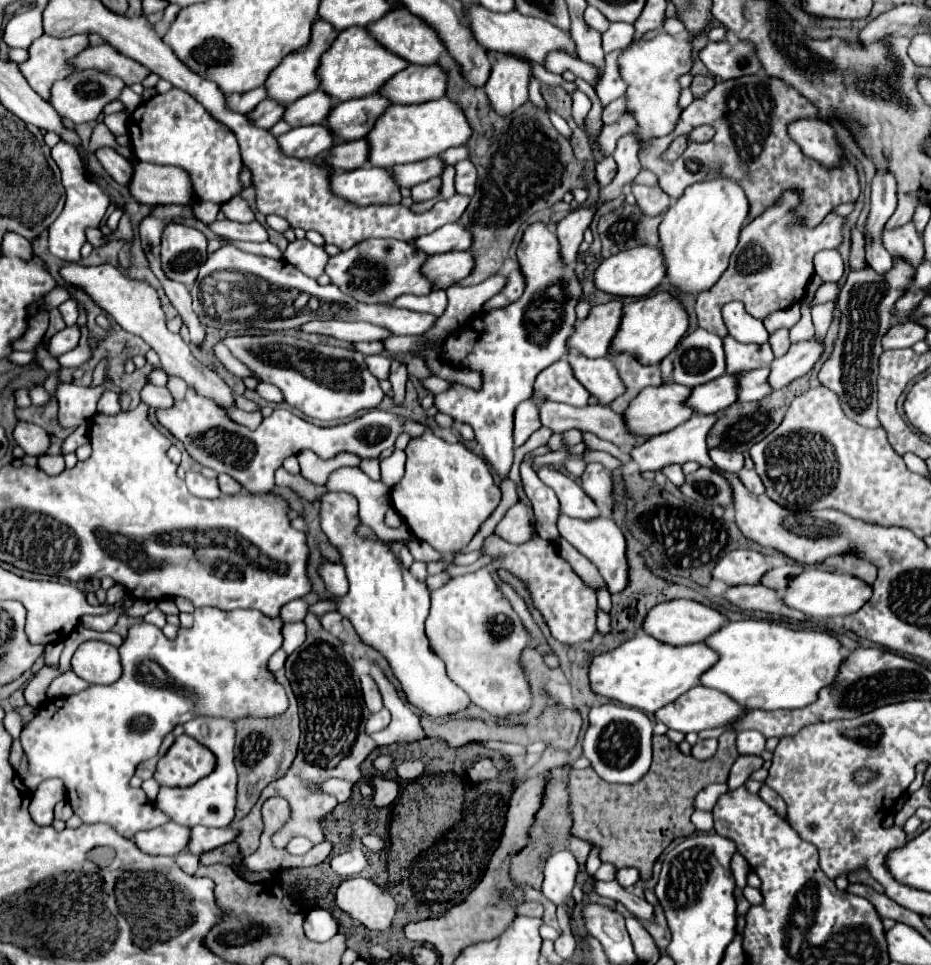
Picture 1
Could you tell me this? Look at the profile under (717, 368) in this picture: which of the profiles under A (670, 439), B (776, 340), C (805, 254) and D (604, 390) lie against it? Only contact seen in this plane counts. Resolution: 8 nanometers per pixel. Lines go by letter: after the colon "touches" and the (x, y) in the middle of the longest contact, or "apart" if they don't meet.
A: apart
B: apart
C: touches (711, 332)
D: apart

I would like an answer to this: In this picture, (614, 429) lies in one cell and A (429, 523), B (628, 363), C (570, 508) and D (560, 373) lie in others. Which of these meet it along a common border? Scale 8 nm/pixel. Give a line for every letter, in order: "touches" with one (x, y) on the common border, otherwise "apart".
A: apart
B: touches (613, 410)
C: apart
D: touches (560, 402)

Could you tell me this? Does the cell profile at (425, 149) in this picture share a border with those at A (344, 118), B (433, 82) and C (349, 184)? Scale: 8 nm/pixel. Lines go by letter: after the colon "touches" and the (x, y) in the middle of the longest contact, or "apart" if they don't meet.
A: touches (377, 119)
B: touches (419, 102)
C: touches (380, 167)

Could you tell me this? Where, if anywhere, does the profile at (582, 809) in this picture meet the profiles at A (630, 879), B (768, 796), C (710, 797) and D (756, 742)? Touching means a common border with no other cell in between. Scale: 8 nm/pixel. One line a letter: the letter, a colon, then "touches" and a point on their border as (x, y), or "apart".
A: touches (633, 867)
B: apart
C: touches (706, 787)
D: touches (736, 745)

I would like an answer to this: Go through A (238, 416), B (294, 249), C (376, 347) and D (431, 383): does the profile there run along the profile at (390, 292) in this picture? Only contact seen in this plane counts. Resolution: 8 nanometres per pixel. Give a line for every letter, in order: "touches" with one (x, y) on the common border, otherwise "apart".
A: apart
B: touches (326, 263)
C: apart
D: apart

